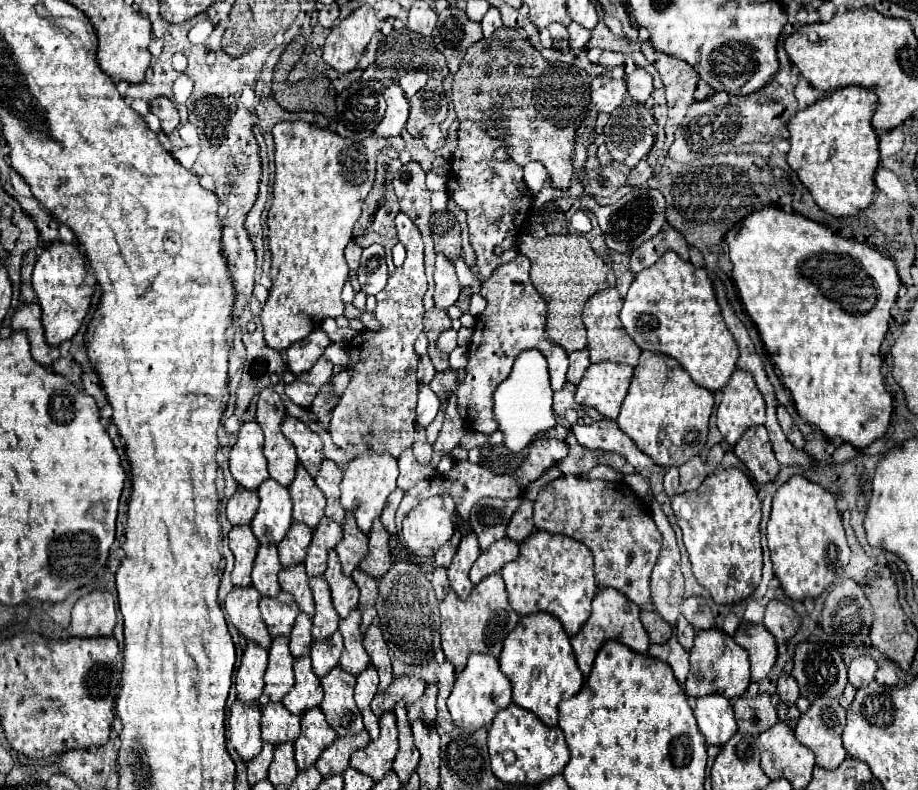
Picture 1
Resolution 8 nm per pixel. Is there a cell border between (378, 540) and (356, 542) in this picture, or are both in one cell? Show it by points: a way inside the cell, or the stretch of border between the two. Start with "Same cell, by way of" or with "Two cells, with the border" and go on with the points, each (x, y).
Two cells, with the border (358, 568), (358, 566), (361, 564), (361, 561), (363, 561), (363, 559), (365, 559), (365, 557), (367, 557), (367, 555), (369, 554), (368, 534)

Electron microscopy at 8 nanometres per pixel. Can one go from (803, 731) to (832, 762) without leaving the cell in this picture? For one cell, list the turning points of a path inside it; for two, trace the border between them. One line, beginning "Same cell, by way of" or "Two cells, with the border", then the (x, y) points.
Same cell, by way of (818, 750)

